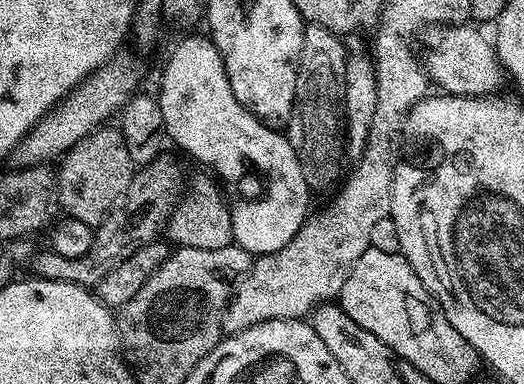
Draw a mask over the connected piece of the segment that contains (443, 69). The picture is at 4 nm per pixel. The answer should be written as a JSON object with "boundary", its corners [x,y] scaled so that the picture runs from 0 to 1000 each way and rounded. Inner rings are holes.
{"boundary":[[[870,60],[855,76],[832,107],[832,120],[819,133],[813,146],[813,177],[817,185],[817,208],[834,234],[865,253],[935,253],[956,240],[966,193],[960,169],[954,164],[954,146],[947,138],[947,120],[937,104],[931,107],[908,76],[899,76],[899,63]]]}

